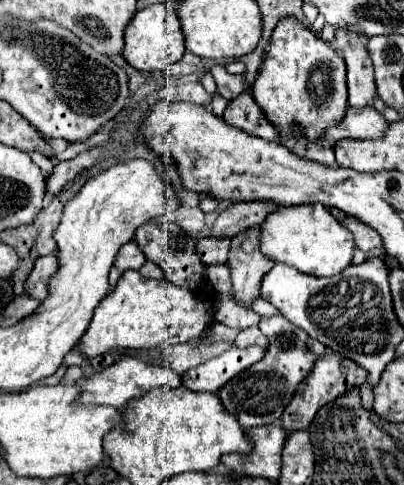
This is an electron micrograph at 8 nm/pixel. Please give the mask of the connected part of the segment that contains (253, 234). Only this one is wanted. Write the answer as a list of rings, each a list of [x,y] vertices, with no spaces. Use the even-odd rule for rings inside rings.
[[[258,227],[240,231],[232,237],[226,265],[232,279],[232,297],[244,307],[250,307],[260,297],[262,277],[274,267],[272,259],[260,255]]]

